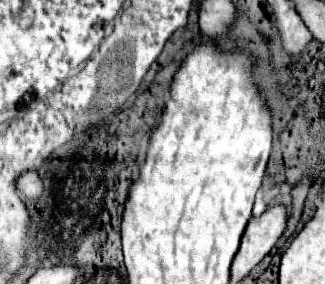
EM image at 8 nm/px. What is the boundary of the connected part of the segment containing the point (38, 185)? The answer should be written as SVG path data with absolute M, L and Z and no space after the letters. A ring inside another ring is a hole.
M27 171L27 173L21 173L19 181L17 181L17 191L21 195L25 195L27 199L33 199L33 197L39 197L43 193L43 183L37 175L37 171Z

